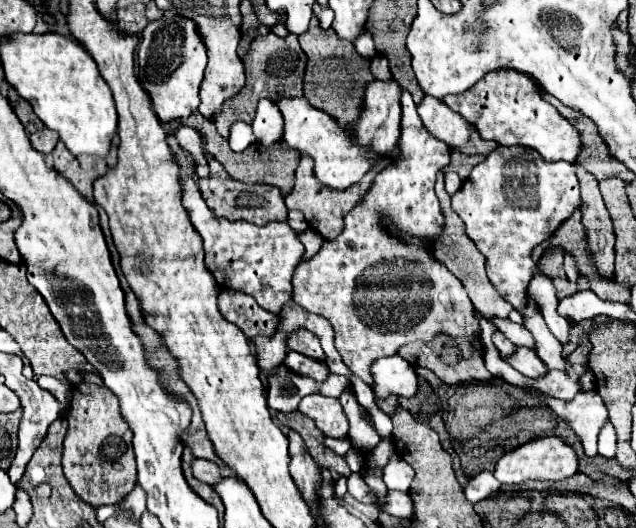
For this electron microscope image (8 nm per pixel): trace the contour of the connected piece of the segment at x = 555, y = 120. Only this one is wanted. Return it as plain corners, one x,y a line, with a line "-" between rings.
506,70
488,72
482,80
478,80
478,84
474,84
474,88
458,96
446,96
444,102
450,110
470,122
484,140
498,142
500,146
528,146
538,150
550,162
574,162
580,154
580,134
558,114
552,104
542,98
540,88
524,74

